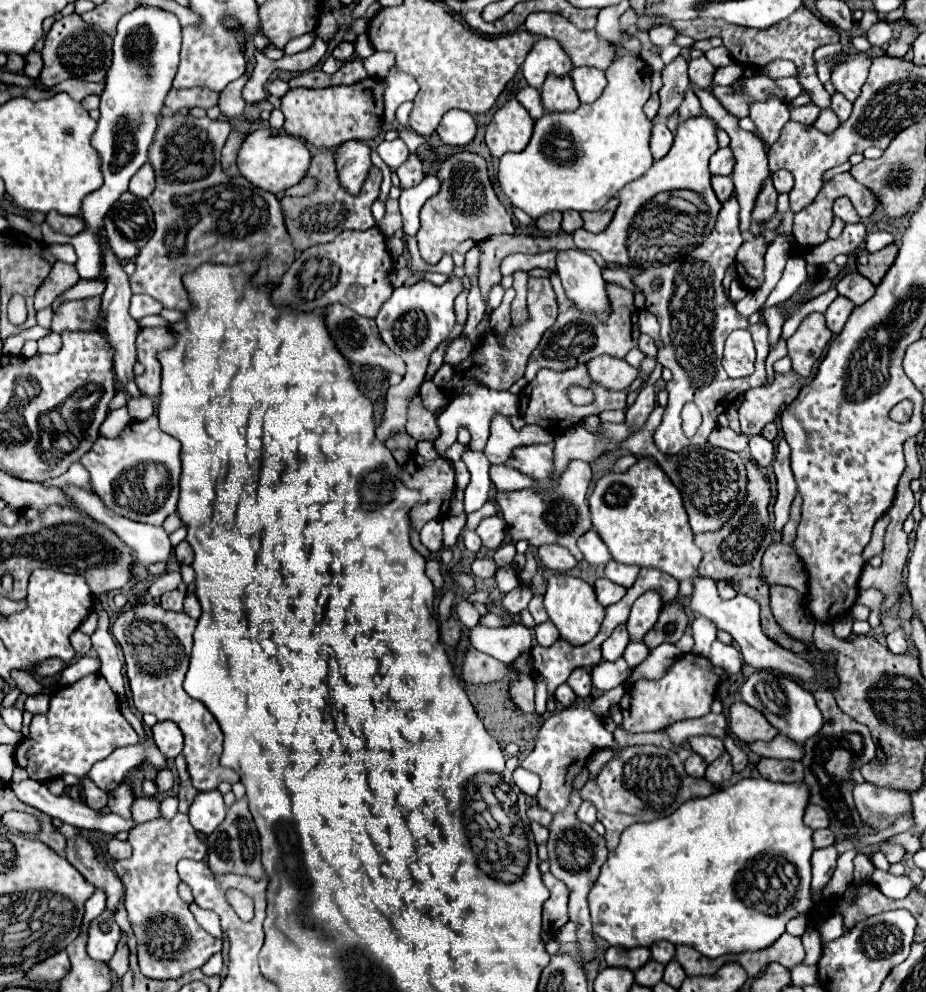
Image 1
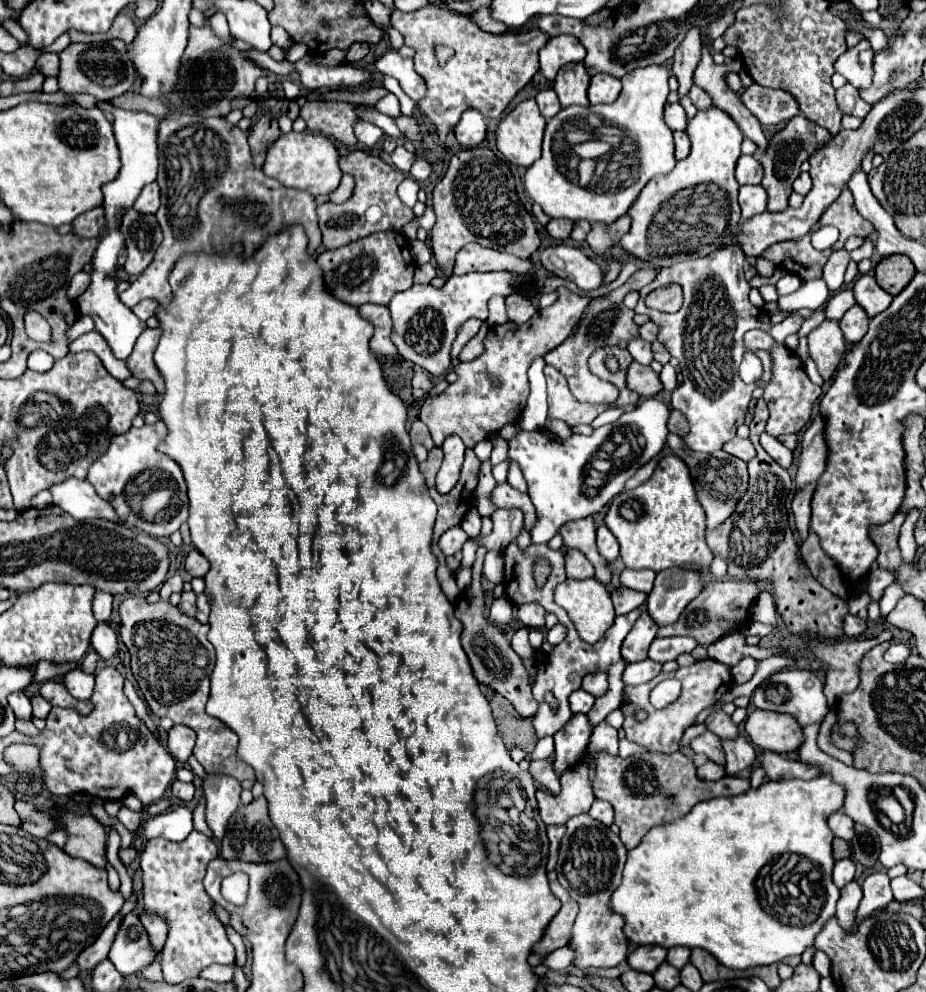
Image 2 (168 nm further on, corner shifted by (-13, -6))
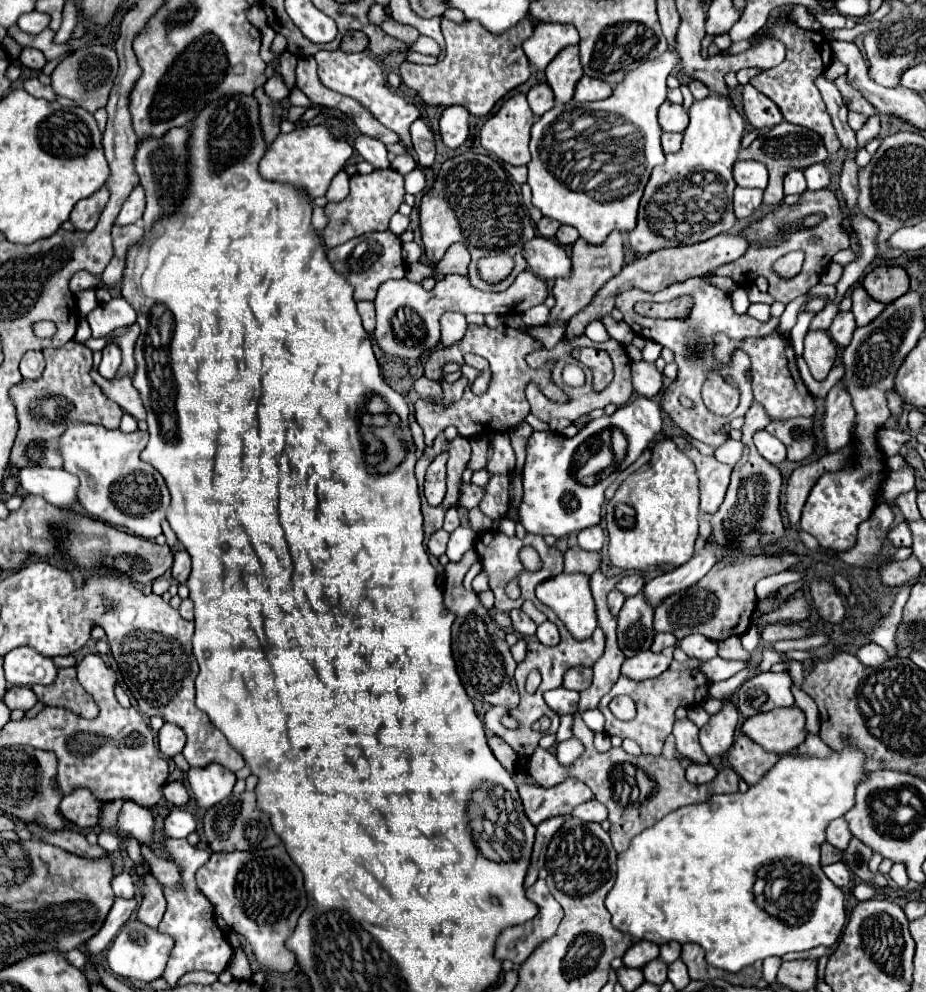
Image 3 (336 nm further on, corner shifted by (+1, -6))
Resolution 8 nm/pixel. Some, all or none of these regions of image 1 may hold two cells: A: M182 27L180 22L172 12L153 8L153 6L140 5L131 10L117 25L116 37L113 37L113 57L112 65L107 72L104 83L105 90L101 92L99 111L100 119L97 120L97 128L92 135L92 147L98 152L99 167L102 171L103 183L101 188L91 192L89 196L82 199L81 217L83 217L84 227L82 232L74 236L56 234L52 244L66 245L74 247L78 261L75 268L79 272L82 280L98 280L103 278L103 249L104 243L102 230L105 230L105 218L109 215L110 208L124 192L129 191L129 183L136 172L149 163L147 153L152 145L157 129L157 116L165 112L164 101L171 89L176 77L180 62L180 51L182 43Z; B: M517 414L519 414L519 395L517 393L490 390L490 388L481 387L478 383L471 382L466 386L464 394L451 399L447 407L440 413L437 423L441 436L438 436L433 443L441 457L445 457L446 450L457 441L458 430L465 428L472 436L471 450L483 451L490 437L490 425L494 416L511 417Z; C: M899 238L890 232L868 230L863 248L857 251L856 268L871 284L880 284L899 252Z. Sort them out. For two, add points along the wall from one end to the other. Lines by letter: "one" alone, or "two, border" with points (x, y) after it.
A: one
B: one
C: two, border (897, 243), (890, 243), (878, 251), (872, 252), (867, 251), (863, 246)

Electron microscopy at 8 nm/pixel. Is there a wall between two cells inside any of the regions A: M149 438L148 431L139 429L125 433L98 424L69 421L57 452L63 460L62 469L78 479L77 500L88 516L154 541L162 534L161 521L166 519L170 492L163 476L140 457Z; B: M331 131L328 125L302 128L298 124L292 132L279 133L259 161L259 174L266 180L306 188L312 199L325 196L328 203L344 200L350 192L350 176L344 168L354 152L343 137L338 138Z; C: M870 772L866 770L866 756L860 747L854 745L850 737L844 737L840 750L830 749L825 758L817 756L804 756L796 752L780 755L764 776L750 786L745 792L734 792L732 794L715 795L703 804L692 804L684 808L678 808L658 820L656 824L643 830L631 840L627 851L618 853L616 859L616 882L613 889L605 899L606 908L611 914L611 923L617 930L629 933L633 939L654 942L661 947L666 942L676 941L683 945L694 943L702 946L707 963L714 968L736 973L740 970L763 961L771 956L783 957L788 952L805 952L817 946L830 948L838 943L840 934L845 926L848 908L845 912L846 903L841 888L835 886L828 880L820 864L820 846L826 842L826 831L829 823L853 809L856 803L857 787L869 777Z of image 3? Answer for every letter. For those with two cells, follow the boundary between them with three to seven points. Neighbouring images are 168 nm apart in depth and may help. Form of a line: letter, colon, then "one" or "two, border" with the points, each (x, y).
A: one
B: two, border (343, 169), (330, 180), (325, 195)
C: one

